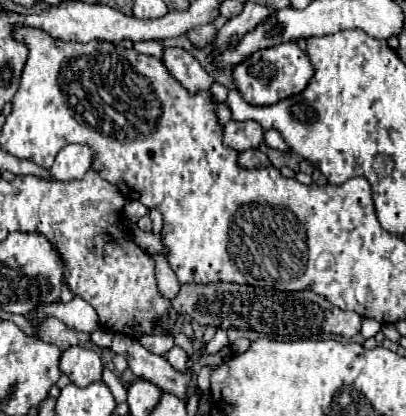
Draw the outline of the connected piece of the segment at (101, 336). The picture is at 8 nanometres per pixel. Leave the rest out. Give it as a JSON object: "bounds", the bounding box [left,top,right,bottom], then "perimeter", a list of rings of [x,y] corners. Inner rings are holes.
{"bounds":[92,329,112,347],"perimeter":[[[98,329],[96,333],[92,333],[92,343],[96,347],[108,347],[112,343],[112,333],[106,329]]]}

